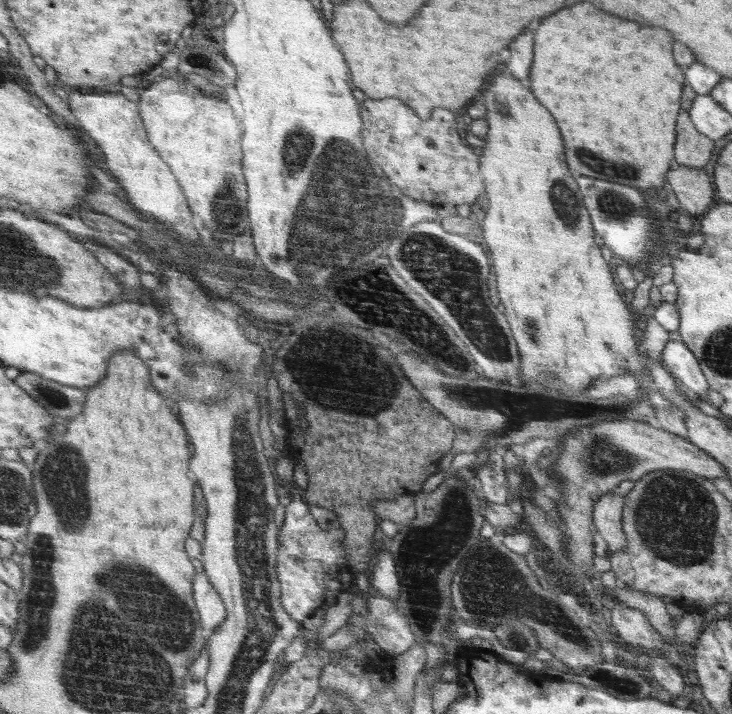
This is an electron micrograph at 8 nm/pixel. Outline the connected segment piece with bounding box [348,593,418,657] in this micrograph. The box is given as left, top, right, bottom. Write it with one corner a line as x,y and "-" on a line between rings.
368,593
368,612
364,615
353,612
348,617
348,624
369,632
380,649
390,656
397,656
418,644
418,638
410,630
406,617
395,608
394,602
390,602
384,597

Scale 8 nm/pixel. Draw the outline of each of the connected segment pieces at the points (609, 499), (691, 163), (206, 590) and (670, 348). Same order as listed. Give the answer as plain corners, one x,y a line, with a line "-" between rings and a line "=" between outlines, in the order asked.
616,489
602,496
594,507
595,532
607,542
610,553
627,548
627,540
621,523
623,506
624,497
619,496
=
684,110
682,116
678,116
677,162
678,165
702,169
710,160
714,142
702,134
688,116
688,112
=
203,571
194,580
194,600
201,611
202,624
213,633
227,617
225,604
=
668,341
662,350
663,364
691,394
706,398
709,386
698,362
684,341

